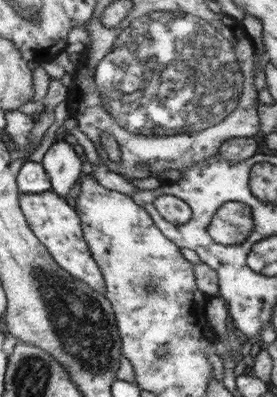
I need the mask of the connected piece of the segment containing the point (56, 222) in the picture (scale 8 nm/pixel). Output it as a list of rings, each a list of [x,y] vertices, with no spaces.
[[[52,191],[40,194],[24,193],[21,196],[21,206],[36,238],[44,243],[56,262],[64,270],[74,275],[76,279],[90,286],[92,290],[106,296],[106,282],[96,264],[94,255],[91,254],[90,246],[84,240],[81,227],[82,219],[75,208],[66,203],[65,198]]]

